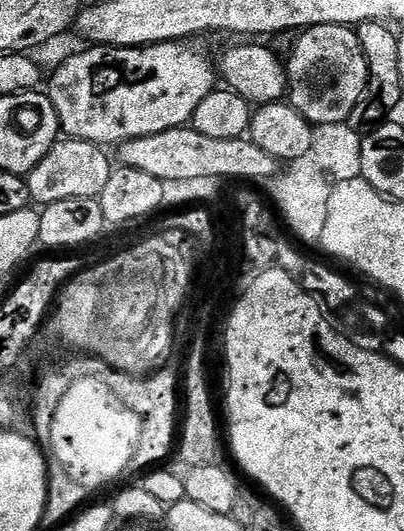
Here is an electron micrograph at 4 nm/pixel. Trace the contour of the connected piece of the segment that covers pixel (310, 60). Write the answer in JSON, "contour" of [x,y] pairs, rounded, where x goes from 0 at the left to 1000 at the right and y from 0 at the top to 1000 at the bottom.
{"contour":[[[802,45],[800,49],[780,49],[777,53],[752,55],[743,62],[745,68],[735,75],[735,85],[725,90],[725,100],[718,102],[715,113],[710,105],[710,141],[715,147],[715,162],[710,168],[710,192],[730,207],[740,207],[740,215],[750,215],[750,222],[760,222],[765,232],[782,237],[787,234],[851,234],[861,228],[864,217],[879,207],[879,200],[899,186],[903,168],[913,164],[918,149],[913,141],[913,115],[906,113],[894,81],[884,70],[881,58],[871,51],[849,45]]]}

